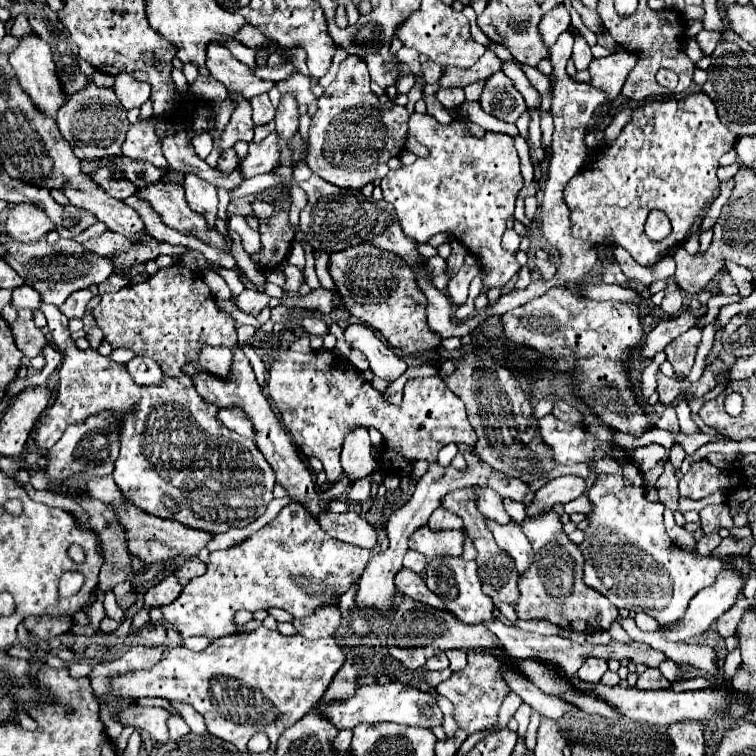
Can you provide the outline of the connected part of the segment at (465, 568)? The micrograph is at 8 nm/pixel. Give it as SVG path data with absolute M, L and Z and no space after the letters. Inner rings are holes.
M442 557L442 559L430 559L426 565L426 585L430 591L434 591L440 599L444 599L444 605L448 611L452 611L460 621L464 623L492 623L496 621L498 607L492 603L488 595L482 593L482 585L478 579L474 561L464 561L462 557Z

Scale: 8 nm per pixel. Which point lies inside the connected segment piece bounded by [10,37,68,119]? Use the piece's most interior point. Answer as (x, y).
(32, 61)

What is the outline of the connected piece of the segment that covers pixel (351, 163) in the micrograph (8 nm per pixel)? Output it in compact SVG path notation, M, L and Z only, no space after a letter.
M348 55L340 63L336 79L326 87L316 105L318 111L310 125L310 151L306 161L318 177L336 187L364 187L376 179L380 163L398 157L406 147L408 109L394 103L378 103L378 97L370 91L368 67L358 55Z

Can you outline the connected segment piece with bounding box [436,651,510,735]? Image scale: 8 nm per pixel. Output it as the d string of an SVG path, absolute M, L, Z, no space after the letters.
M468 651L468 665L462 671L452 673L452 677L440 683L436 689L440 695L448 697L454 703L456 707L454 719L458 727L464 729L468 735L482 731L486 727L492 727L496 723L496 713L504 697L510 693L508 683L500 679L500 663L496 661L496 657L488 653L476 653L476 651Z

